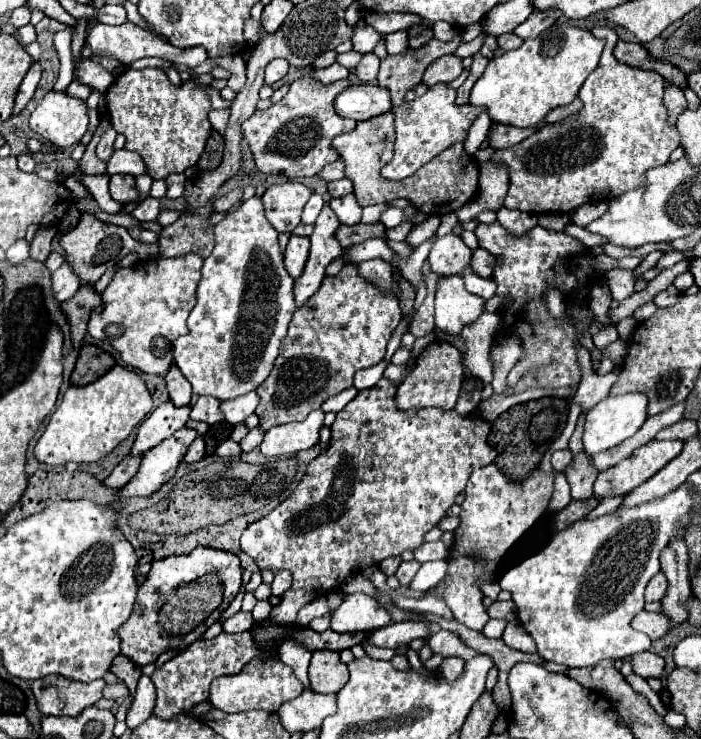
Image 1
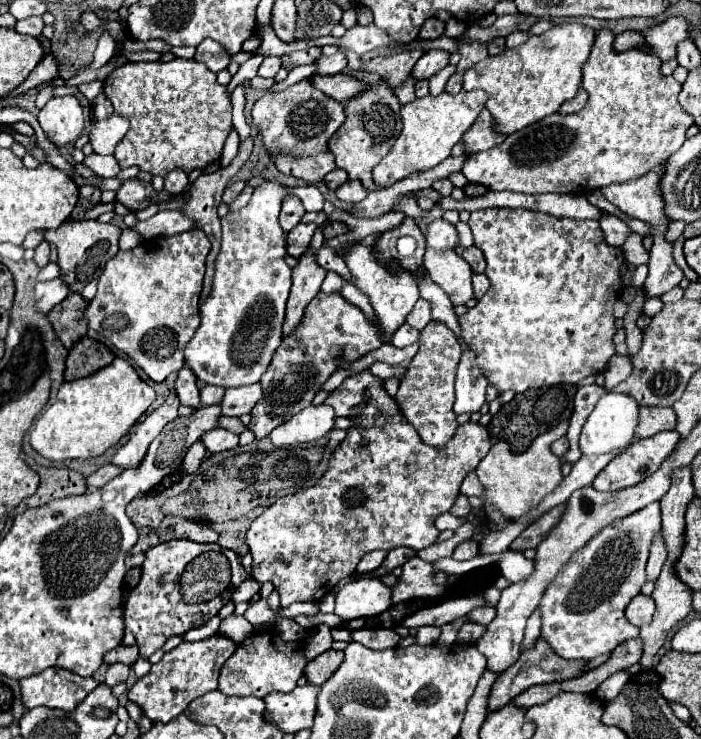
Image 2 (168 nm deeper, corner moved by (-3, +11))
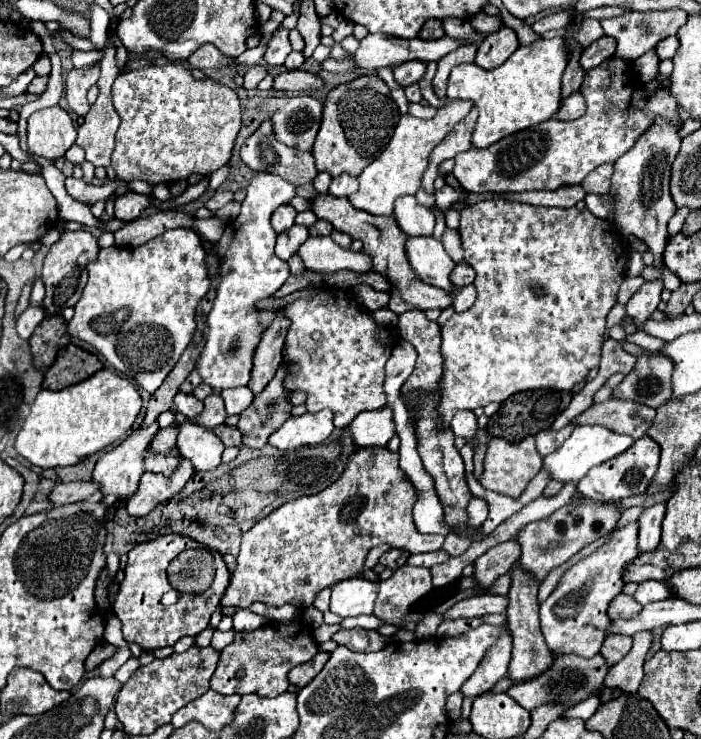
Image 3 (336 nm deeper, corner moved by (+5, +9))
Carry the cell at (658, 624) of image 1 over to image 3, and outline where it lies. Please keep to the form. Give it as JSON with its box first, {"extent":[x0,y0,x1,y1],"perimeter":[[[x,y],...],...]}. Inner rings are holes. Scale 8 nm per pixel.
{"extent":[608,593,642,619],"perimeter":[[[620,593],[610,603],[608,617],[610,619],[634,619],[634,615],[638,615],[638,611],[642,611],[642,605],[634,597],[628,597],[628,595]]]}

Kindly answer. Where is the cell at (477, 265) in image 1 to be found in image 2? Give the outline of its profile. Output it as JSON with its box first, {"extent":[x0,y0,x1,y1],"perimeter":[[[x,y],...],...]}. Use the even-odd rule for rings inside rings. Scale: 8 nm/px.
{"extent":[462,245,486,273],"perimeter":[[[472,245],[472,247],[468,247],[468,249],[462,251],[462,257],[468,261],[468,265],[472,267],[474,273],[484,273],[486,263],[484,263],[484,255],[482,255],[480,249],[476,249],[476,247]]]}

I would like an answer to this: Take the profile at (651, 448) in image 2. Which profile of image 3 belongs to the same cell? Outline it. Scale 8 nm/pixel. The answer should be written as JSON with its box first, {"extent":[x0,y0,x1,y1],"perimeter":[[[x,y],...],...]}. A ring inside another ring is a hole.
{"extent":[578,437,660,503],"perimeter":[[[642,437],[634,443],[634,447],[618,455],[618,459],[610,459],[610,463],[602,463],[602,467],[594,467],[594,471],[590,471],[590,475],[586,475],[582,483],[578,483],[578,491],[586,499],[600,501],[600,503],[610,503],[624,497],[640,495],[648,489],[654,473],[658,471],[658,459],[660,459],[658,443],[654,443],[650,437]]]}

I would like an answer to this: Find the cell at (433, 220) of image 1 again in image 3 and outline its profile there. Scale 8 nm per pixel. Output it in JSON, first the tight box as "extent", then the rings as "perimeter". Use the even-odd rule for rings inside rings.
{"extent":[312,195,452,315],"perimeter":[[[318,195],[312,203],[314,203],[314,213],[316,213],[318,219],[330,221],[334,225],[334,229],[338,229],[346,235],[352,235],[352,239],[360,239],[364,243],[362,253],[370,255],[373,263],[372,271],[378,271],[380,275],[384,275],[388,279],[388,283],[392,285],[388,309],[402,315],[402,313],[408,311],[408,305],[414,307],[414,309],[426,311],[426,309],[446,309],[452,303],[450,293],[446,293],[446,291],[442,291],[434,285],[422,283],[414,275],[414,269],[410,267],[410,263],[406,259],[406,249],[404,249],[408,235],[404,235],[400,231],[396,219],[392,215],[390,217],[376,217],[376,215],[370,215],[370,213],[358,211],[356,207],[352,207],[348,203],[348,199],[332,197],[332,195]]]}

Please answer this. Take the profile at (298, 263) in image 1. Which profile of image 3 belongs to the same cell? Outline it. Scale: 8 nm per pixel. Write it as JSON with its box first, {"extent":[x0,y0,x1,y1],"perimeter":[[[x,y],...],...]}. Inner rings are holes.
{"extent":[276,225,308,261],"perimeter":[[[292,225],[286,233],[278,235],[278,243],[276,243],[276,255],[282,261],[288,261],[298,249],[300,245],[308,239],[308,229],[304,225]]]}

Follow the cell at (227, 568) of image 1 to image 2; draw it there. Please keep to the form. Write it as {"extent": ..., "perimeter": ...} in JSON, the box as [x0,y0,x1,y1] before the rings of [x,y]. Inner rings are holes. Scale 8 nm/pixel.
{"extent":[122,539,246,659],"perimeter":[[[172,539],[172,541],[160,543],[156,547],[150,547],[144,553],[146,559],[142,563],[140,583],[130,591],[130,599],[126,603],[126,631],[124,631],[124,639],[122,639],[124,645],[134,645],[136,643],[138,649],[140,649],[140,655],[144,659],[148,659],[154,651],[162,649],[162,645],[172,635],[184,635],[188,629],[204,625],[208,619],[212,619],[222,609],[222,605],[228,603],[230,593],[246,579],[240,557],[230,549],[220,549],[228,557],[230,567],[232,567],[232,585],[222,595],[218,595],[214,601],[208,601],[208,603],[202,603],[202,605],[184,605],[184,599],[182,599],[180,589],[178,589],[182,569],[198,553],[204,553],[210,547],[216,547],[216,545],[200,545],[200,543],[194,543],[194,541],[188,541],[188,539]]]}

